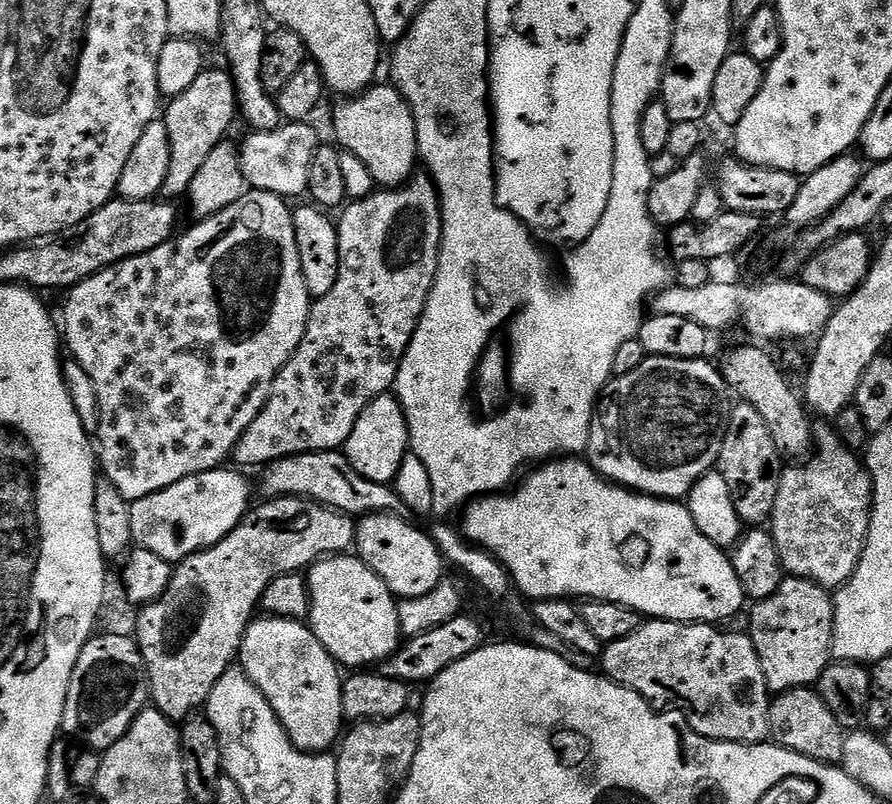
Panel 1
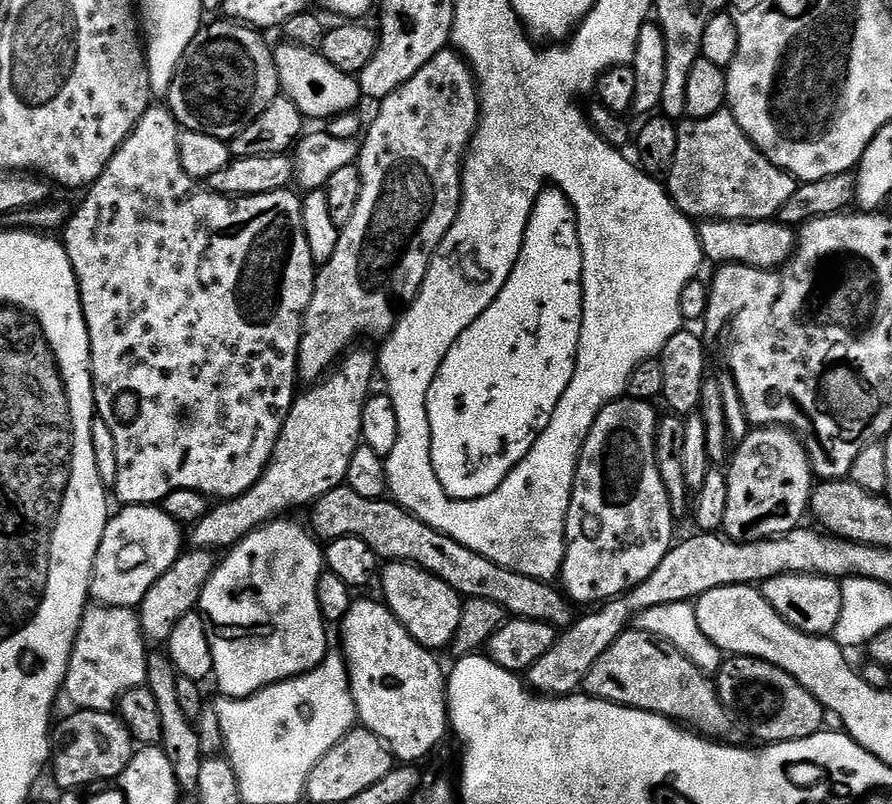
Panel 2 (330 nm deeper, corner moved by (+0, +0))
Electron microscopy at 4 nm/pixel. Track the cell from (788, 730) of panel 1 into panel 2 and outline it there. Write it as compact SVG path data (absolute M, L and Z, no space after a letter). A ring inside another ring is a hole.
M732 656L720 665L714 679L725 704L736 706L736 703L740 703L748 711L757 734L764 739L761 741L781 744L801 740L810 738L824 728L824 705L785 668L753 656Z

